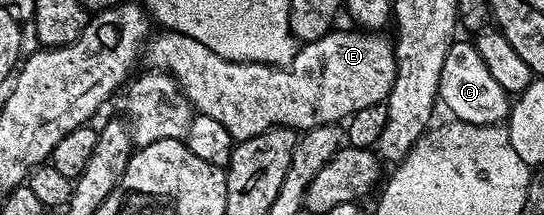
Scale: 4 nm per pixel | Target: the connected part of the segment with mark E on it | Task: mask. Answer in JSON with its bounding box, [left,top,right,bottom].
[143,28,397,143]

